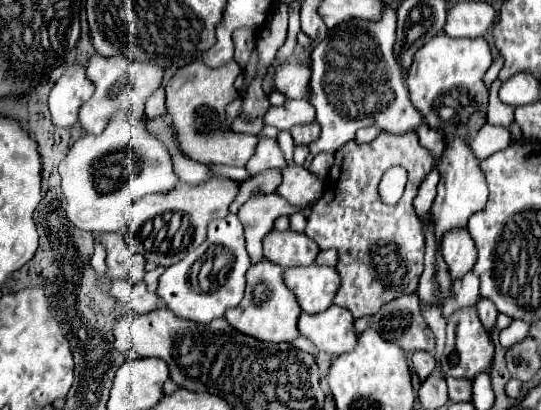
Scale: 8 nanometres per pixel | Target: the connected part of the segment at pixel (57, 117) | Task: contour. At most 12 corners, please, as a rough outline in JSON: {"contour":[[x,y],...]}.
{"contour":[[71,65],[49,95],[57,127],[73,127],[93,95],[83,65]]}

